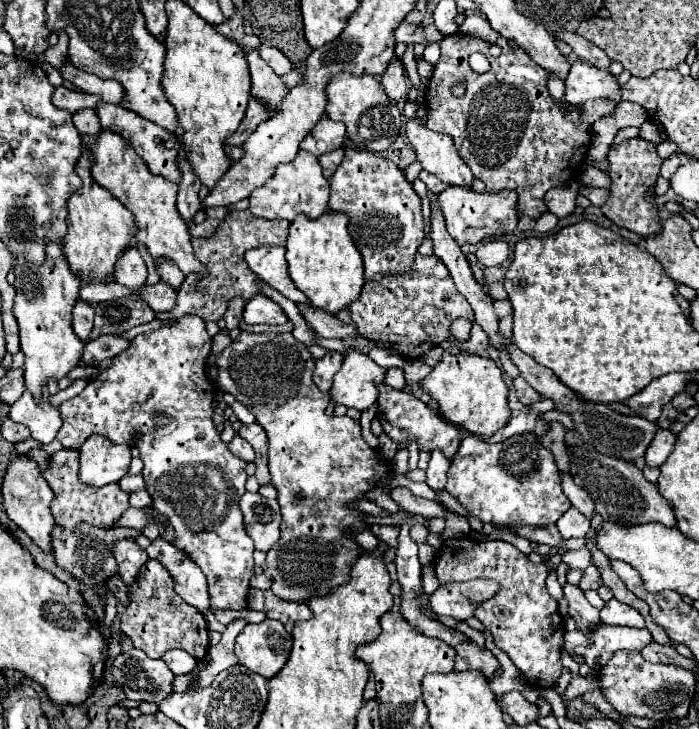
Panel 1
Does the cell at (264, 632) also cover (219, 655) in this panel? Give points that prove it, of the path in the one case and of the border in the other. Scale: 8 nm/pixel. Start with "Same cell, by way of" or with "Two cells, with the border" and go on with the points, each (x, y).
Two cells, with the border (238, 663), (238, 659), (236, 658), (234, 652), (235, 641), (238, 637), (238, 634), (246, 627), (246, 624), (249, 623)

